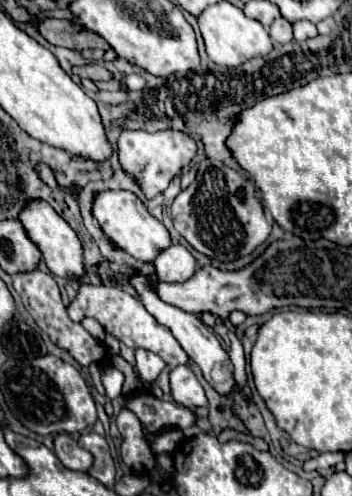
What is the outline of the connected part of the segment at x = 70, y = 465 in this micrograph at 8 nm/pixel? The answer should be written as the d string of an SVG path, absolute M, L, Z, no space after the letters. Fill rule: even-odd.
M58 434L54 438L54 452L58 460L68 468L68 470L80 470L86 472L92 466L92 454L84 448L78 446L76 440L72 440L68 434Z

